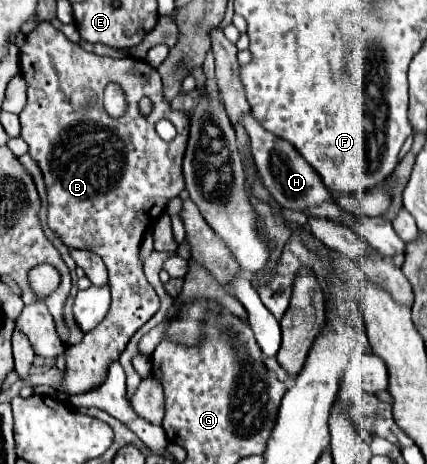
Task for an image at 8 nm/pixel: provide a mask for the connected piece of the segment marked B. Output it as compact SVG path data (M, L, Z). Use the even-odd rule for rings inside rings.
M49 21L41 23L23 43L21 47L21 75L29 87L29 99L25 109L21 111L21 137L29 145L29 153L39 163L47 193L49 193L49 227L63 239L69 249L87 249L103 257L107 271L109 271L109 285L111 285L111 309L105 319L91 329L85 339L75 345L67 347L65 351L65 373L61 381L61 393L85 393L99 383L103 383L107 375L107 367L111 361L119 357L125 349L131 335L149 321L155 311L159 309L159 297L155 289L143 275L143 267L139 263L139 247L143 241L145 231L151 223L161 217L169 199L177 197L183 185L181 161L189 141L189 111L175 111L171 103L163 95L163 81L155 67L151 67L143 59L135 57L99 57L95 53L85 51L79 43L69 41L59 29L55 29ZM107 83L119 83L127 95L127 113L119 119L113 119L103 109L103 89ZM141 97L151 97L153 111L143 115L139 111ZM159 119L169 119L177 127L177 137L173 141L163 141L157 131L155 123Z

